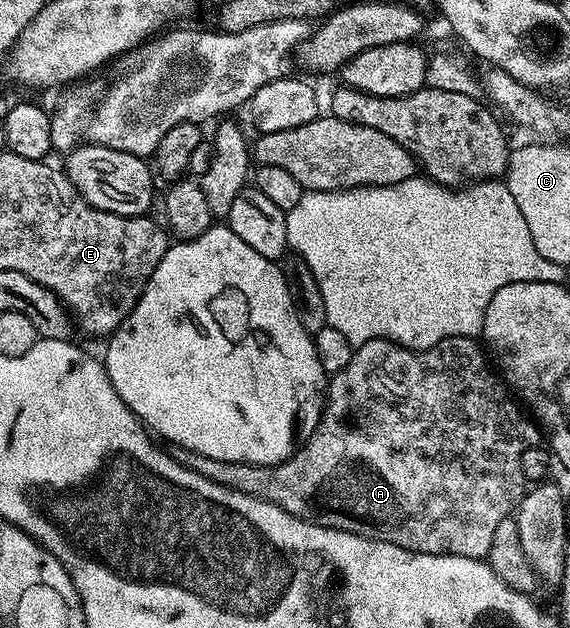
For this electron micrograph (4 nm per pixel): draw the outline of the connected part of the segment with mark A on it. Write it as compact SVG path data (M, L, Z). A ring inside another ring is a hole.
M449 337L436 343L431 349L417 351L405 349L403 345L398 345L394 341L372 339L368 343L357 346L353 350L348 365L329 378L322 406L322 418L318 420L318 427L311 437L305 438L294 450L294 456L288 457L276 465L249 465L243 461L212 459L199 453L193 453L191 449L175 448L172 456L184 467L195 469L200 475L204 475L204 479L212 479L212 483L220 483L220 487L229 487L229 489L235 489L244 495L264 499L268 503L288 511L292 516L310 521L314 525L348 531L368 539L392 543L396 547L404 547L408 551L417 553L447 553L453 557L484 559L492 545L492 535L496 531L496 527L500 527L503 519L515 512L518 502L522 499L522 494L528 488L528 483L520 471L520 455L528 446L539 444L540 441L538 438L538 433L540 437L539 426L529 416L526 418L522 414L521 408L523 409L523 406L508 392L507 386L503 384L499 374L492 368L483 346L475 338Z

